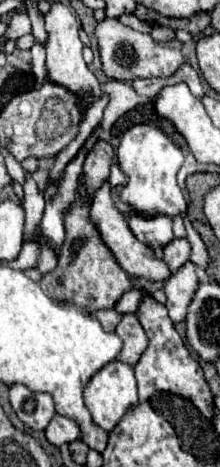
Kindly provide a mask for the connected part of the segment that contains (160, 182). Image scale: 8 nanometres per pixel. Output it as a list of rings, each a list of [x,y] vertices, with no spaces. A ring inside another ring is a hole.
[[[136,124],[120,140],[118,146],[118,164],[128,174],[128,184],[120,190],[124,202],[148,216],[156,212],[164,212],[166,216],[176,216],[186,212],[186,200],[176,184],[176,174],[184,162],[182,150],[158,128],[148,124]]]

